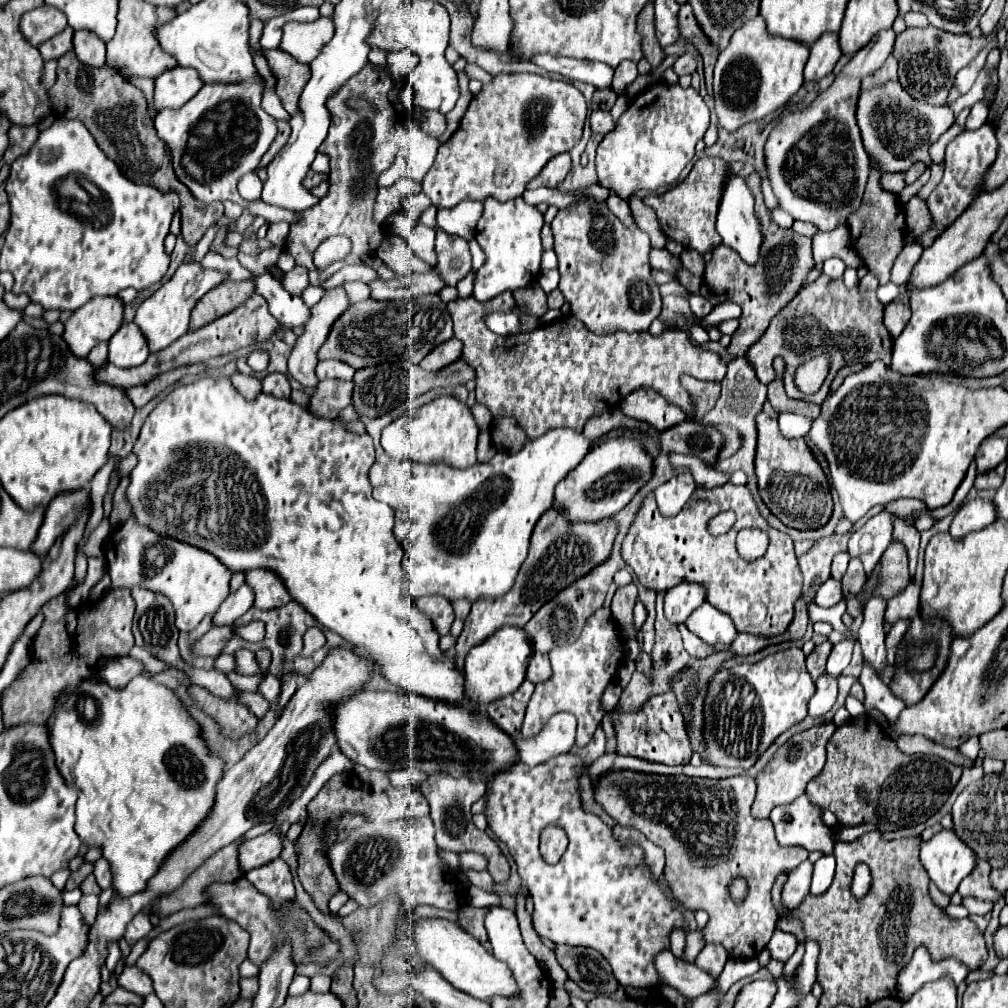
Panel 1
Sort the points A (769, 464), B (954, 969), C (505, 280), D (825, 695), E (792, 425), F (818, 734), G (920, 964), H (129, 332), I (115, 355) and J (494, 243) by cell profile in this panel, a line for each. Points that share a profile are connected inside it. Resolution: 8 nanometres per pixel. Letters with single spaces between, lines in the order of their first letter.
A
B G
C J
D
E
F
H I

